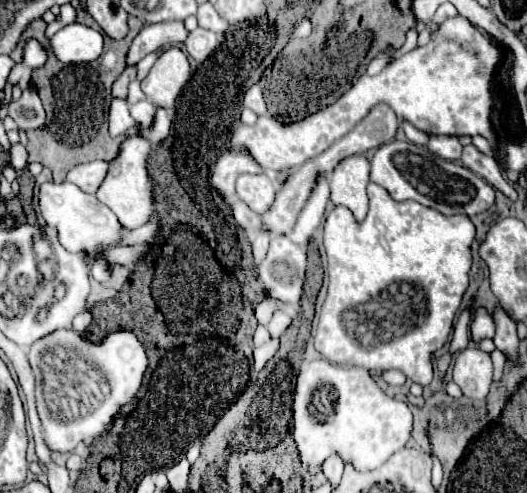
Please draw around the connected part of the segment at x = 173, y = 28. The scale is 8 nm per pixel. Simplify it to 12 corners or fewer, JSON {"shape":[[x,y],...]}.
{"shape":[[182,22],[150,24],[132,40],[126,64],[186,40]]}

